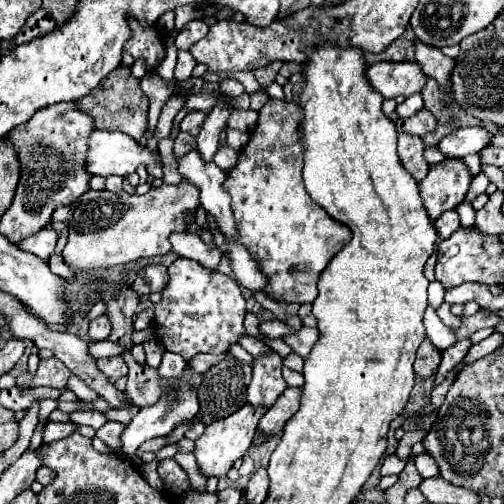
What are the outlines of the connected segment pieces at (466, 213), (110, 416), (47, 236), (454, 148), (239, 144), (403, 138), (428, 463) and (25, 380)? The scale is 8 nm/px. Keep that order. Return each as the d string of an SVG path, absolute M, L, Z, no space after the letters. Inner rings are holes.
M460 203L460 205L456 207L456 211L460 213L462 227L464 227L464 229L470 229L470 227L474 225L474 215L476 215L476 211L474 211L468 203Z
M131 405L121 409L110 409L110 411L105 411L104 414L108 420L117 421L127 426L139 410L139 407Z
M44 227L42 231L30 235L28 239L22 239L18 243L18 247L24 249L24 251L28 251L28 253L38 255L44 261L48 261L48 257L54 253L56 239L58 239L58 233L54 229L50 229L50 227Z
M462 127L440 139L438 149L446 157L466 157L470 153L480 153L490 143L490 137L480 127Z
M232 127L226 129L226 143L232 147L232 149L242 149L246 143L248 143L248 133L242 133L242 131L236 131Z
M406 133L398 135L398 155L400 155L400 161L402 161L402 165L410 171L410 175L418 183L428 173L428 163L424 161L422 151L424 151L424 143L422 143L420 137L406 135Z
M418 455L418 473L422 477L436 477L438 475L438 463L432 459L432 455Z
M52 357L52 359L42 359L34 375L28 375L28 371L20 373L16 377L16 385L18 387L26 387L26 385L30 385L30 387L48 385L48 387L64 389L70 375L72 375L70 369L64 363L60 363L56 357Z

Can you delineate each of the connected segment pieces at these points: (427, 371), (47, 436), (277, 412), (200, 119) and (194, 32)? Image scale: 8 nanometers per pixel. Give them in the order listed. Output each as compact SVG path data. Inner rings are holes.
M424 339L422 347L418 349L418 355L416 355L416 361L414 361L414 371L416 375L420 377L430 377L440 365L440 351L428 341Z
M48 421L46 427L44 427L42 443L52 443L52 441L58 441L58 439L64 439L70 433L74 433L74 425L72 423L54 423L54 421Z
M286 387L284 395L280 395L280 399L276 399L276 403L264 413L258 427L268 435L280 433L286 421L298 411L300 393L302 393L302 387Z
M190 111L182 123L180 123L180 129L182 131L188 131L192 135L198 135L200 133L200 127L204 125L204 119L206 119L206 113L204 111Z
M200 19L190 21L190 23L186 23L186 25L180 29L180 33L178 33L178 37L176 37L176 47L188 51L188 49L190 49L196 41L200 41L206 33L208 33L208 25L206 25L204 21L200 21Z

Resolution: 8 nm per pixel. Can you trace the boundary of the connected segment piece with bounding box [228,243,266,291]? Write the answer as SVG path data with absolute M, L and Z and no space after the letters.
M240 243L230 245L230 267L236 279L250 291L262 291L266 285L266 277L260 273L258 265L252 261L248 251Z

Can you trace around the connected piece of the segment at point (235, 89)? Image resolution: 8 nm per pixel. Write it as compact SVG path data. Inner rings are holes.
M226 78L220 82L220 91L222 94L235 98L245 92L243 85L233 78Z

